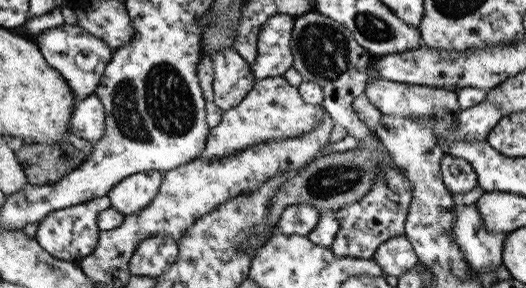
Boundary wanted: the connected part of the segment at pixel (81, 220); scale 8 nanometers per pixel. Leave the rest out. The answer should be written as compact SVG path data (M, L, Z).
M107 196L93 198L91 201L57 210L40 221L35 239L53 257L71 263L78 263L82 258L93 253L96 248L100 229L97 225L97 216L100 211L109 208L110 199Z

